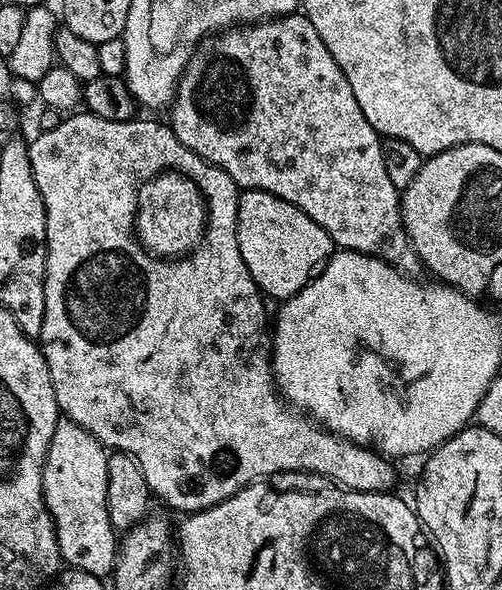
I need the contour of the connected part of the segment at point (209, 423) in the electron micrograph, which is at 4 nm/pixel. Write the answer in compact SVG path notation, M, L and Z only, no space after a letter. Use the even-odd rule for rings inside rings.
M77 110L61 119L54 129L38 131L37 137L28 141L31 174L35 174L35 186L39 186L47 218L45 313L39 347L45 355L47 370L51 374L55 402L60 415L83 426L83 430L90 432L106 450L125 452L131 458L135 458L135 462L139 462L139 470L143 470L143 478L150 493L156 499L158 496L167 507L181 512L180 514L202 512L205 508L223 502L228 496L235 495L258 478L272 478L281 472L312 472L314 476L325 476L334 484L349 488L353 492L393 492L397 484L397 468L393 465L396 463L392 459L382 456L372 448L364 448L354 440L344 440L328 428L321 427L308 415L294 410L286 403L273 382L271 328L268 323L265 325L267 300L258 288L255 278L251 278L251 270L247 270L243 254L239 254L237 215L242 189L237 187L231 174L227 174L227 170L199 158L195 150L183 146L183 142L179 142L168 123L160 124L157 120L141 119L107 122L107 118L99 118L90 112ZM160 172L182 172L188 180L195 182L195 186L201 191L201 197L205 200L207 238L202 239L192 252L180 258L150 256L135 235L139 185L143 178L158 176Z

